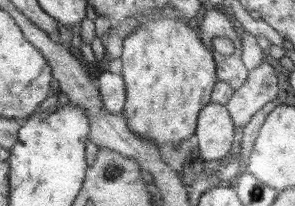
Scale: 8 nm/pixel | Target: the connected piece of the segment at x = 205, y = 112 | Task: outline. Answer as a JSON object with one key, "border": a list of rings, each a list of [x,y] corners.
{"border":[[[210,102],[200,110],[195,136],[200,155],[211,165],[229,154],[235,140],[234,124],[225,105]]]}

